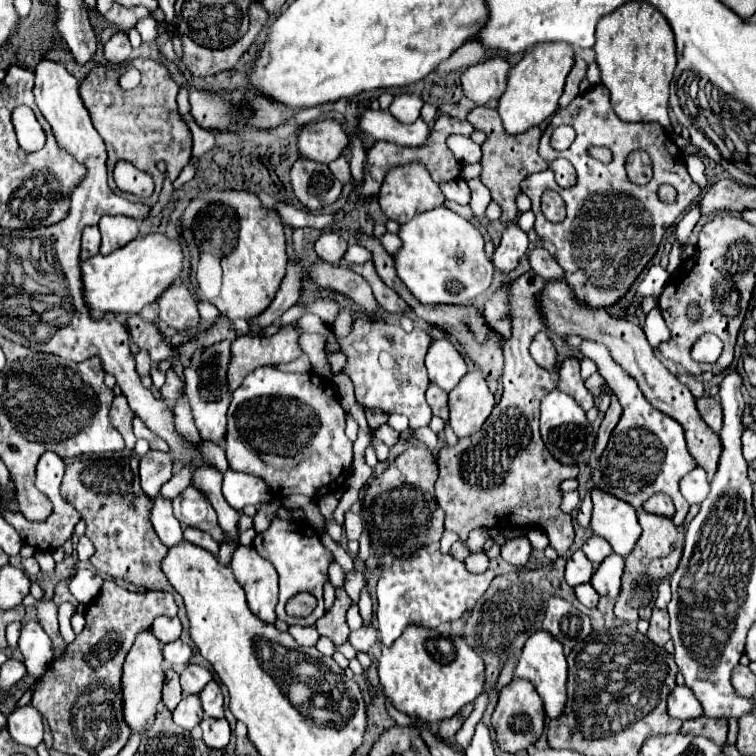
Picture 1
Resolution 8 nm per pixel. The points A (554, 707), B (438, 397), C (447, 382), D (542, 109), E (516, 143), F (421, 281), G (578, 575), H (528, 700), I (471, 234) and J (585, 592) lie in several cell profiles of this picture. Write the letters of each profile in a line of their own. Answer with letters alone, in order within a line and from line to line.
A
B
C
D
E
F I
G
H
J

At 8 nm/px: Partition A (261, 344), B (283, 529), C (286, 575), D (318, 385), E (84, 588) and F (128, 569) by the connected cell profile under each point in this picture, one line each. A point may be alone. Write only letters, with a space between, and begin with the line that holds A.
A
B C
D
E
F

